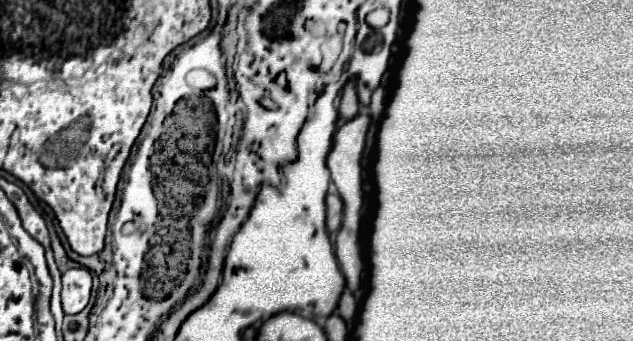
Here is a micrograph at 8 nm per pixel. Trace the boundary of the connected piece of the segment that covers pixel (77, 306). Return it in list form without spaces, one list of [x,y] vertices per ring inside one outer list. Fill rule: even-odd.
[[[72,268],[62,274],[64,314],[78,314],[86,308],[92,290],[92,276],[86,268]]]

